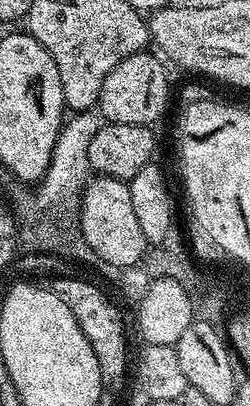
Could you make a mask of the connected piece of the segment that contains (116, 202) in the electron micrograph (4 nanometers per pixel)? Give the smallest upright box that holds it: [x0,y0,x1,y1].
[78,176,148,270]

